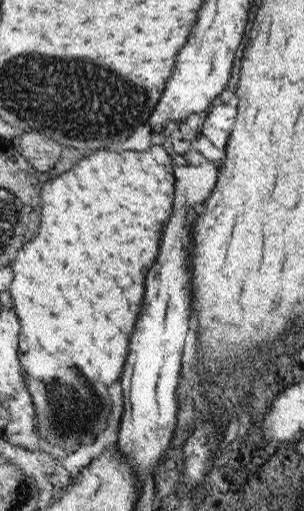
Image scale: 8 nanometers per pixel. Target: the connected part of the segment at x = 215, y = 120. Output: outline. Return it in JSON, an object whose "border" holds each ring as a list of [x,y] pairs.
{"border":[[[218,102],[218,106],[207,114],[201,131],[216,148],[224,150],[226,142],[228,142],[228,136],[232,132],[236,116],[236,107],[223,102],[220,102],[219,105]]]}

